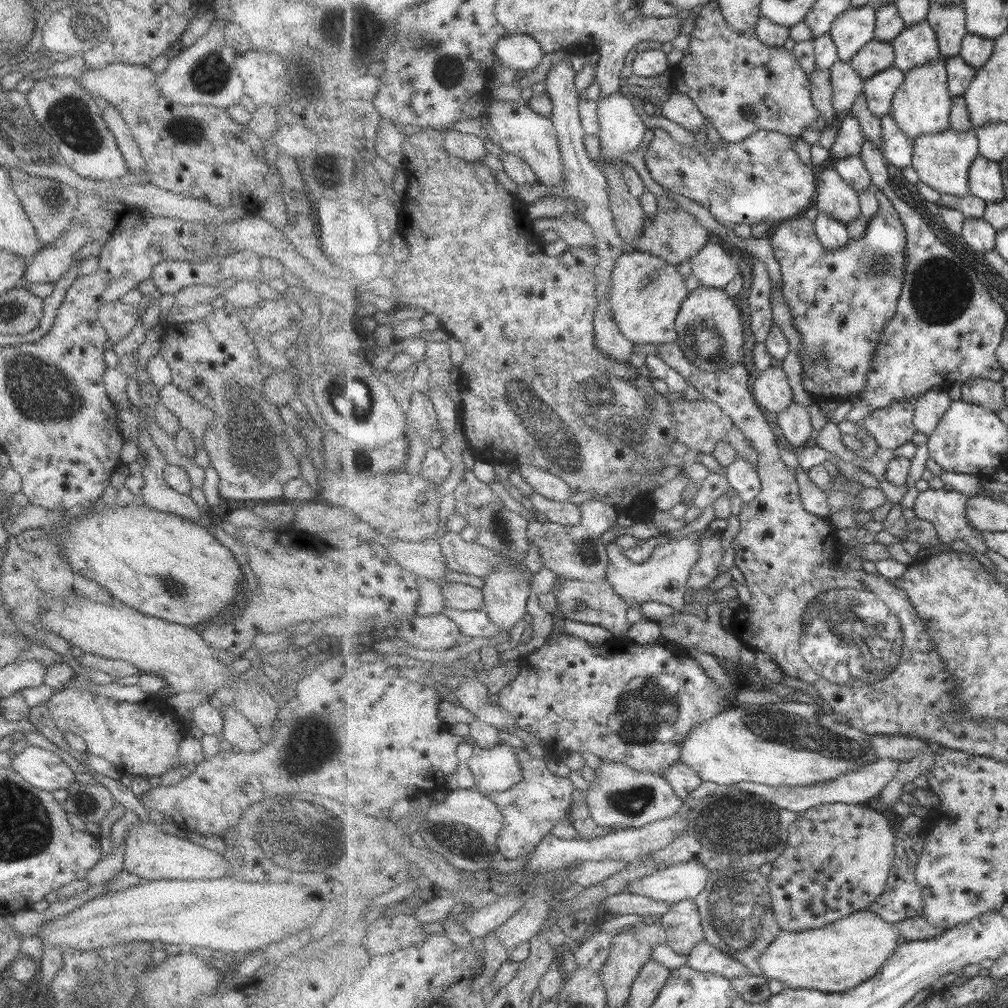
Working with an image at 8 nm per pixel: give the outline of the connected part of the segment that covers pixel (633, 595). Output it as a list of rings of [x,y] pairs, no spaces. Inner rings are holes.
[[[698,531],[685,537],[677,537],[671,542],[662,540],[648,560],[642,564],[633,564],[631,560],[628,560],[619,544],[609,544],[607,549],[610,564],[606,580],[611,583],[613,591],[623,597],[631,607],[641,607],[647,602],[659,602],[680,612],[686,605],[685,596],[688,593],[687,584],[690,572],[701,560],[701,544],[699,544],[701,537],[703,534]]]

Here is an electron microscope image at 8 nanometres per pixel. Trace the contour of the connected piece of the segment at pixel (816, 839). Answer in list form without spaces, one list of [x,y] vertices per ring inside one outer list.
[[[819,804],[798,813],[783,854],[773,862],[768,877],[771,902],[783,930],[801,932],[823,928],[826,924],[848,917],[870,906],[888,889],[888,880],[897,857],[899,832],[893,816],[874,804]]]

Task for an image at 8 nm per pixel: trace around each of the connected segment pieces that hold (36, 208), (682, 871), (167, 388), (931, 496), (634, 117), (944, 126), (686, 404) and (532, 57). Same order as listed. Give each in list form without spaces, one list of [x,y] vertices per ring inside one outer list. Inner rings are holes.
[[[7,170],[7,172],[9,186],[13,194],[17,195],[29,222],[33,225],[38,244],[43,246],[53,244],[54,240],[68,229],[76,216],[77,193],[71,187],[49,178],[27,175],[21,171]]]
[[[685,861],[638,878],[636,883],[629,883],[625,890],[659,902],[675,904],[696,899],[704,891],[711,875],[710,869],[705,868],[702,862]]]
[[[170,383],[160,386],[158,402],[177,417],[181,428],[190,432],[194,446],[201,448],[204,428],[212,421],[214,414],[199,400]]]
[[[929,488],[927,494],[917,496],[913,508],[918,518],[929,520],[936,527],[941,543],[946,545],[961,539],[973,551],[976,551],[980,555],[985,555],[985,552],[990,549],[987,546],[985,538],[983,538],[983,533],[967,522],[967,501],[969,499],[970,497],[961,494],[955,489],[947,491],[944,489]]]
[[[615,93],[597,100],[602,156],[609,163],[625,163],[623,154],[634,152],[647,134],[648,127],[630,99],[631,95]]]
[[[943,57],[937,62],[913,68],[906,73],[905,81],[895,94],[891,115],[899,123],[901,130],[913,140],[925,133],[938,133],[952,128],[950,115],[955,97],[950,94],[947,60],[948,58]]]
[[[709,399],[696,401],[674,400],[673,413],[678,428],[678,442],[686,445],[690,452],[712,454],[720,440],[729,441],[737,448],[738,456],[746,458],[751,464],[759,465],[760,454],[750,438],[737,426],[736,422],[717,404]]]
[[[509,34],[495,46],[495,59],[514,71],[530,73],[543,60],[543,47],[531,35]]]

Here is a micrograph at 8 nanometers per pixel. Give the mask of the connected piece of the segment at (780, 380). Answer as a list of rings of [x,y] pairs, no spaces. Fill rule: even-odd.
[[[773,364],[752,378],[751,389],[758,404],[768,411],[779,414],[793,404],[793,390],[781,366]]]

